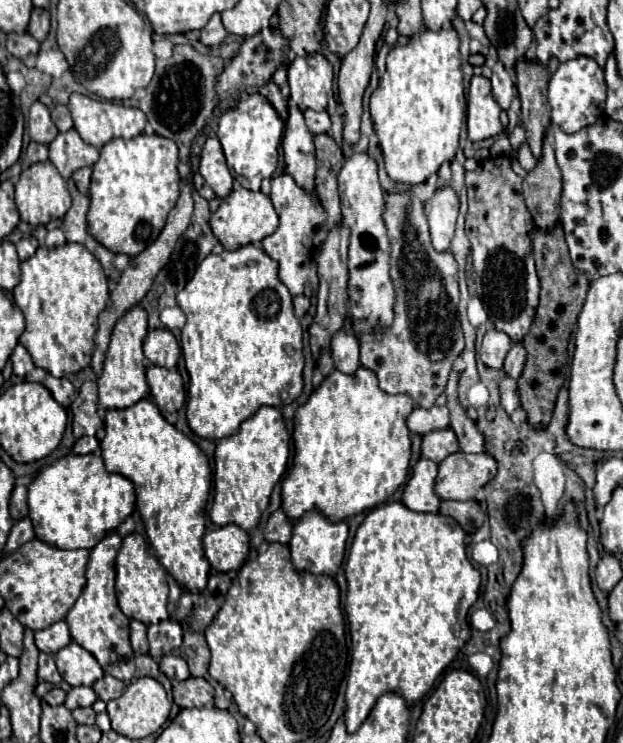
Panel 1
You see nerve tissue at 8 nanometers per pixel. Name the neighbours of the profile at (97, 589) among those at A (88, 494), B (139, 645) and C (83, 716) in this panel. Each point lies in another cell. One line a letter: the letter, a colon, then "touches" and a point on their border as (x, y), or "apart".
A: touches (101, 539)
B: touches (129, 639)
C: apart

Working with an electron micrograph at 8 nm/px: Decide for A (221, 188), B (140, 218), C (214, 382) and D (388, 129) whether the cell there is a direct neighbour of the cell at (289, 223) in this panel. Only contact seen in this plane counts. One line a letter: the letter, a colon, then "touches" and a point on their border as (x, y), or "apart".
A: apart
B: apart
C: touches (277, 269)
D: apart

